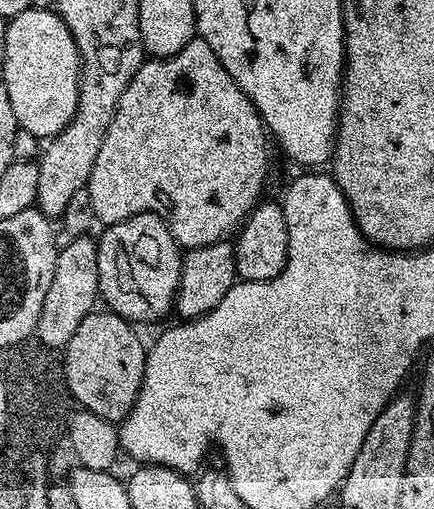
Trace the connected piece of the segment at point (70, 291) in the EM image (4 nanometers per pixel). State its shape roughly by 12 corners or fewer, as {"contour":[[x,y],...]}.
{"contour":[[97,239],[56,251],[35,337],[67,346],[100,298]]}

